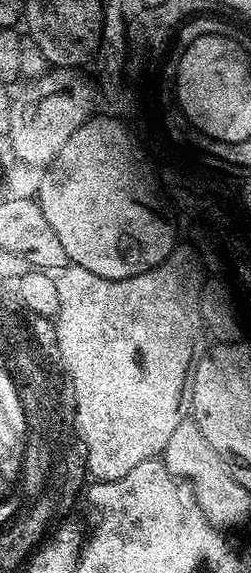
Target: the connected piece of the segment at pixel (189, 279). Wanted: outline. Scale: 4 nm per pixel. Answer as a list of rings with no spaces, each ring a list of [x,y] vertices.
[[[174,246],[163,261],[151,269],[126,279],[108,279],[76,265],[66,265],[56,272],[59,309],[55,330],[59,357],[64,363],[75,397],[73,425],[83,452],[84,470],[94,480],[106,483],[127,477],[135,465],[157,459],[164,452],[175,425],[182,422],[183,396],[195,363],[193,350],[203,332],[201,287],[203,264],[200,254],[189,247]]]

